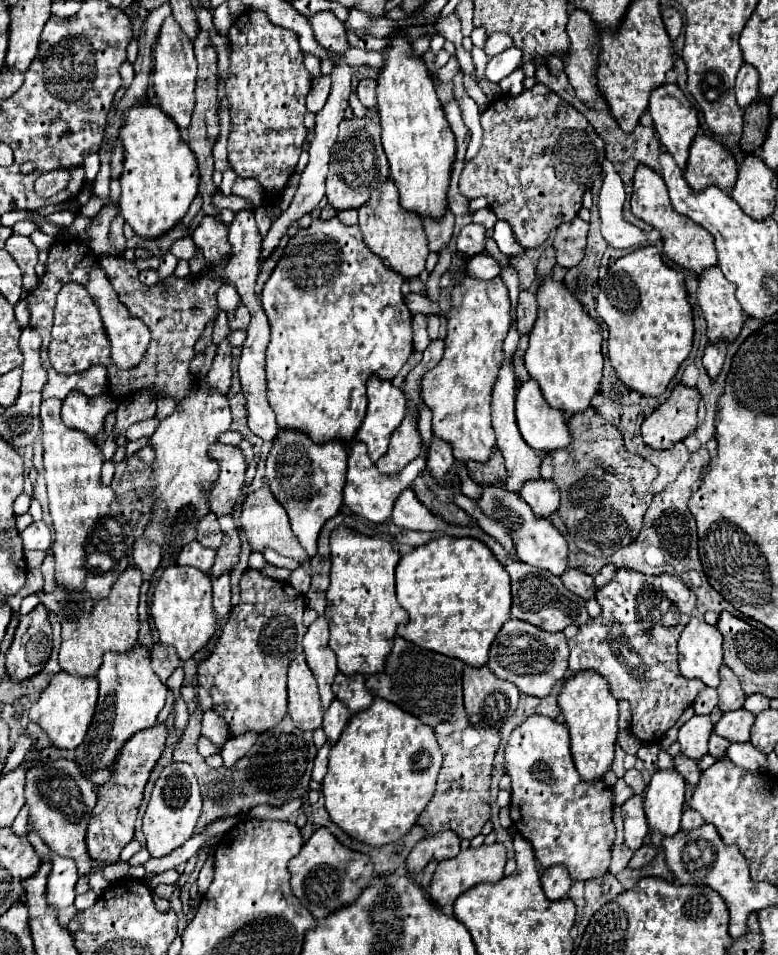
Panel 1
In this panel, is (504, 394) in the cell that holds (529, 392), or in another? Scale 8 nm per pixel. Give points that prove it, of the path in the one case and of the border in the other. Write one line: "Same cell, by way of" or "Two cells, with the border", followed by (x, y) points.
Two cells, with the border (518, 383), (515, 396), (515, 414), (520, 433), (527, 446), (539, 451), (539, 454), (543, 454)

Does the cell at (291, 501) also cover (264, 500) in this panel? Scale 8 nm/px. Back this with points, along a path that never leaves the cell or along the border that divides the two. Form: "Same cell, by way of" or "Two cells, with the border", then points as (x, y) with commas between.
Two cells, with the border (266, 484), (270, 486), (278, 503), (287, 511), (292, 531), (304, 546), (308, 558)

